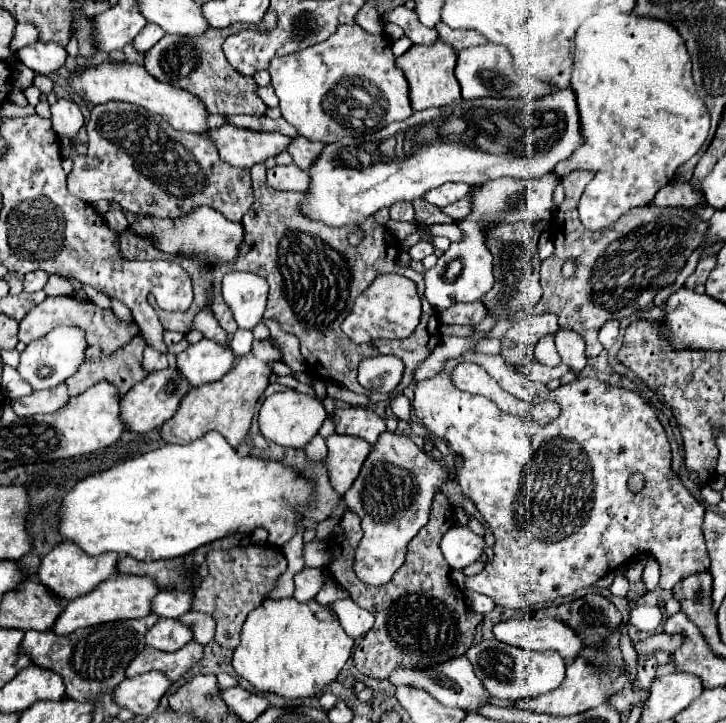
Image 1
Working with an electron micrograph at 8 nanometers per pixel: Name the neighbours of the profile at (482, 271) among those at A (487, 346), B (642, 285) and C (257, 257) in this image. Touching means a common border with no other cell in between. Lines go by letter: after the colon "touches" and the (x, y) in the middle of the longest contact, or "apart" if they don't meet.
A: apart
B: touches (554, 215)
C: touches (426, 297)

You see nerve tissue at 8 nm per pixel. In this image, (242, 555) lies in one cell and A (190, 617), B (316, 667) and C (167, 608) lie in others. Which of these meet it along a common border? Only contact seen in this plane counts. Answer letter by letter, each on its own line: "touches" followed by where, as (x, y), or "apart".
A: touches (209, 615)
B: touches (245, 622)
C: touches (194, 600)

